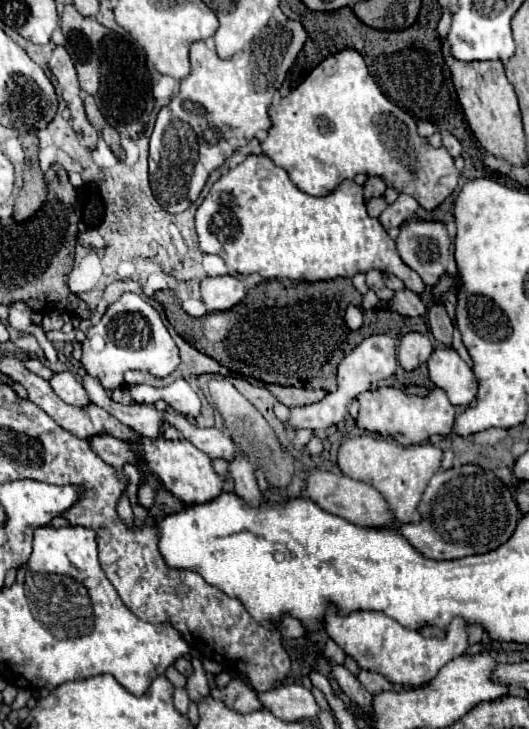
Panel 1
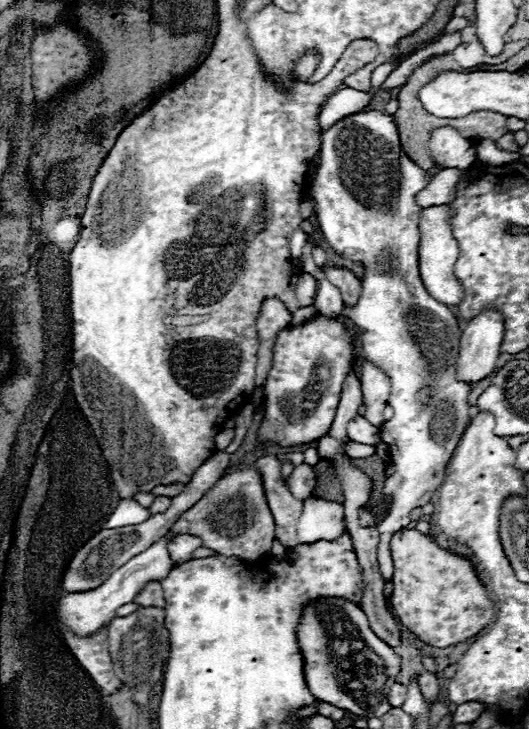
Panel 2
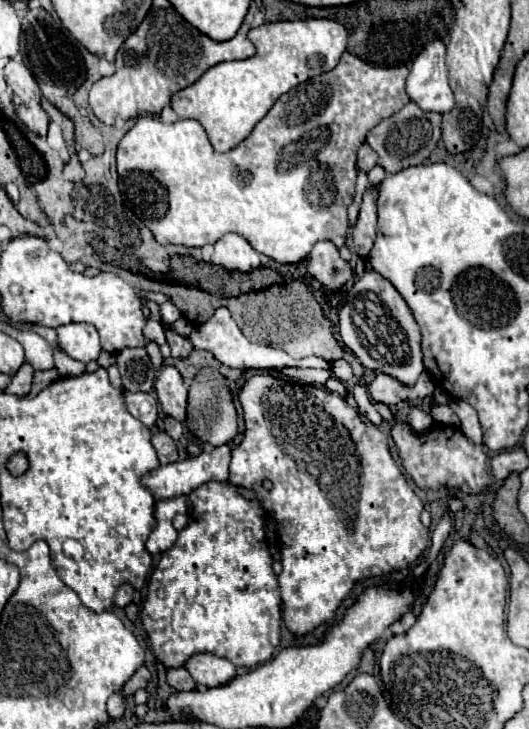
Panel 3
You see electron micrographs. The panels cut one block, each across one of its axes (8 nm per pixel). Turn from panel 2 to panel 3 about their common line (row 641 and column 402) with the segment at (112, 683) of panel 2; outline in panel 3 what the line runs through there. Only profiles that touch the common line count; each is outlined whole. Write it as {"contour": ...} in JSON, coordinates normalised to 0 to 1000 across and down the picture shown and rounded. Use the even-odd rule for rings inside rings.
{"contour":[[[650,71],[639,91],[616,102],[605,102],[567,118],[560,118],[556,123],[541,126],[537,132],[529,132],[522,137],[522,143],[514,145],[514,151],[484,170],[484,176],[476,178],[476,184],[450,198],[442,206],[435,209],[408,209],[389,187],[389,178],[382,176],[378,167],[371,165],[336,165],[329,170],[310,170],[302,167],[302,162],[291,159],[265,159],[253,170],[253,176],[231,189],[227,200],[223,200],[223,241],[227,241],[227,263],[234,272],[234,280],[284,313],[284,318],[291,321],[291,326],[302,335],[344,335],[344,337],[386,337],[386,335],[405,335],[412,326],[420,326],[431,318],[454,321],[461,329],[473,332],[473,337],[491,346],[503,348],[507,354],[529,359],[529,362],[563,362],[571,357],[578,357],[586,351],[586,340],[594,340],[597,332],[605,329],[624,329],[631,332],[635,340],[647,340],[654,335],[654,318],[658,318],[658,296],[654,288],[658,283],[669,277],[669,252],[673,252],[673,211],[677,203],[688,198],[692,184],[726,162],[737,162],[741,156],[749,156],[760,145],[767,145],[775,140],[767,123],[764,123],[764,110],[771,104],[771,93],[767,91],[741,91],[741,93],[711,93],[692,88],[688,82],[681,82],[677,77]]]}

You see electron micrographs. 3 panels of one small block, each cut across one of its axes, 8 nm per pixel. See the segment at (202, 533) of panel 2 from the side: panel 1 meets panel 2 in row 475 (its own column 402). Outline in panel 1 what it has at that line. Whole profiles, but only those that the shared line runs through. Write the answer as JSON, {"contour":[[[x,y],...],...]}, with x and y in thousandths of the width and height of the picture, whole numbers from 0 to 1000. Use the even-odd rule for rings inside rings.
{"contour":[[[775,302],[760,307],[756,324],[749,329],[756,354],[790,373],[790,379],[802,384],[805,392],[820,392],[836,376],[854,370],[854,348],[851,348],[851,324],[843,318],[843,310],[832,305],[798,305],[798,302]]]}

